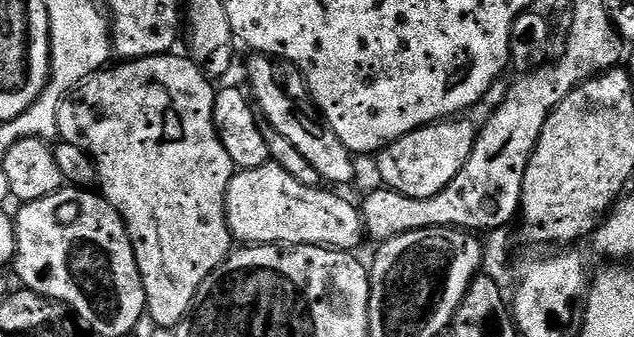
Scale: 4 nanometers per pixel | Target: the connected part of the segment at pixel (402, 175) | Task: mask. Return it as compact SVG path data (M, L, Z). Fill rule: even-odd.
M444 120L430 126L423 126L420 130L409 132L401 136L396 142L389 142L378 154L373 162L379 169L379 178L384 187L401 192L401 196L414 198L428 198L437 196L454 180L457 172L465 168L465 160L473 152L477 126L463 120Z

